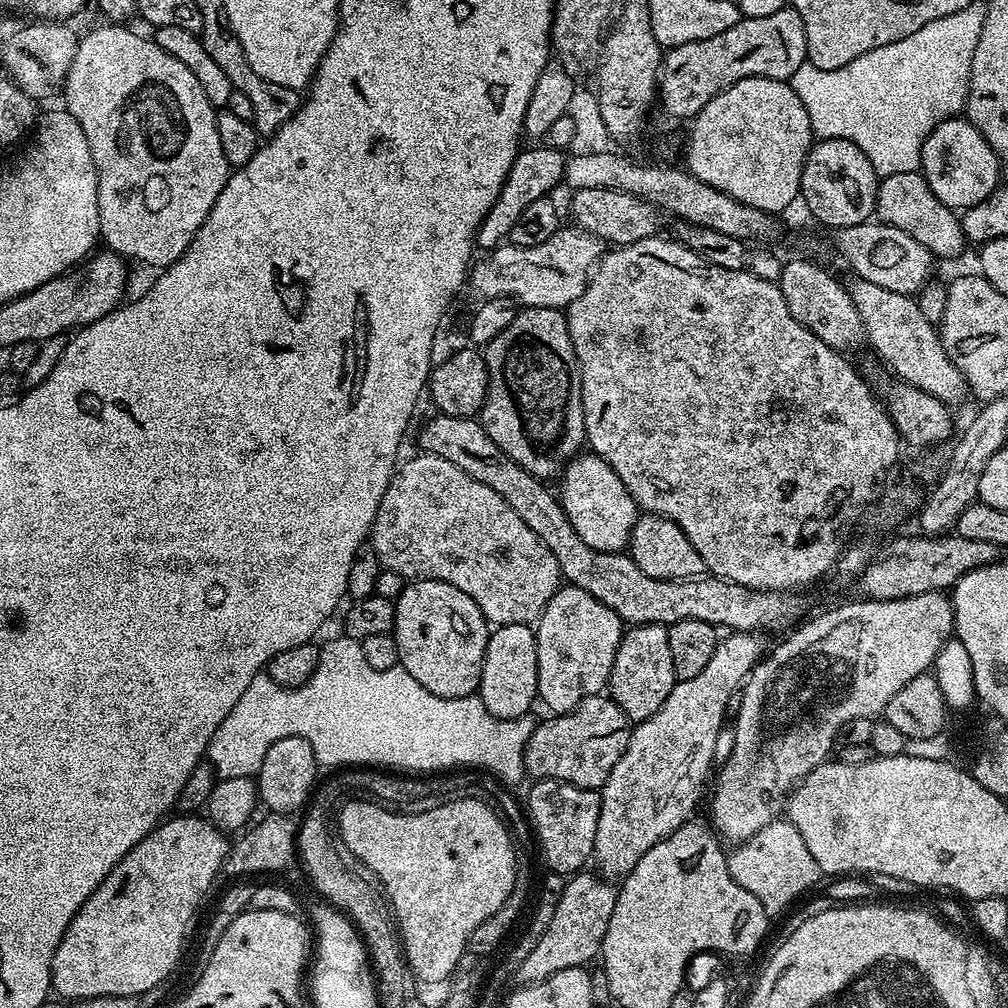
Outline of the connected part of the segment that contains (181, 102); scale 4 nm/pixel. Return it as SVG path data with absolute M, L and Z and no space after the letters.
M111 22L101 23L101 28L88 32L79 37L74 62L70 62L70 70L64 79L62 97L64 96L63 107L74 118L78 118L78 126L82 126L82 134L86 134L86 142L90 146L90 154L94 158L96 177L98 178L98 218L100 219L100 240L103 241L111 251L129 261L141 260L144 264L160 264L167 266L174 263L190 246L194 234L206 222L214 202L218 202L218 194L226 186L230 175L230 166L226 162L226 154L222 154L222 141L218 139L218 126L216 125L217 109L206 98L202 86L198 86L198 78L178 62L178 58L170 58L166 50L156 45L155 39L139 36L131 32L124 24Z

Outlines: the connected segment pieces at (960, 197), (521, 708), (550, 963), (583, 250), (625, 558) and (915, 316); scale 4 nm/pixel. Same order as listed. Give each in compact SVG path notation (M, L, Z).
M952 116L926 138L920 155L920 172L934 190L938 202L953 210L963 210L982 202L1001 183L1002 165L996 151L967 118Z
M502 624L489 635L484 665L482 666L482 678L478 695L480 701L494 714L503 720L517 720L520 716L527 716L533 710L532 703L537 703L536 683L538 682L538 658L536 657L536 634L526 624Z
M581 870L565 883L550 924L525 960L515 965L514 972L521 985L542 982L558 970L588 966L592 959L600 956L600 947L604 944L606 930L610 926L610 914L614 914L618 888L615 883L596 876L591 876L588 870Z
M562 226L546 242L538 246L519 248L511 242L501 243L487 253L485 260L477 259L470 268L470 288L477 292L477 297L489 300L499 296L511 296L517 305L525 308L559 308L567 309L569 304L582 294L588 284L588 277L592 275L602 255L602 241L589 232L581 232L575 226Z
M439 414L433 417L433 420L425 422L424 429L420 432L420 444L424 447L421 449L438 458L446 458L446 462L454 462L458 470L490 486L490 490L502 497L512 507L514 514L518 514L518 518L522 518L522 522L526 522L526 526L534 530L534 534L550 550L550 554L554 554L561 577L571 587L586 590L586 594L594 594L594 598L610 606L625 625L667 626L674 622L701 620L707 624L732 626L734 632L763 633L764 628L789 629L799 614L800 600L796 597L799 595L791 591L763 592L738 586L711 574L693 576L691 580L650 578L650 574L642 574L642 570L638 570L631 555L624 552L603 552L594 550L594 546L586 546L586 542L578 538L578 530L570 526L570 518L566 518L563 503L558 499L557 493L552 493L545 481L530 474L530 470L518 466L514 458L505 454L494 443L494 438L486 434L479 419Z
M859 278L847 281L846 287L854 306L858 306L858 316L862 318L867 343L872 343L873 350L900 375L897 377L903 383L913 384L915 388L949 406L969 399L970 389L966 378L946 354L937 325L926 322L913 297L874 286L874 282Z

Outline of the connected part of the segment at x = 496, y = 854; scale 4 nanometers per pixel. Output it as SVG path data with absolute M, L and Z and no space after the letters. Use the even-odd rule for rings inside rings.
M354 799L345 804L339 814L339 834L342 842L367 868L374 870L374 874L382 882L382 886L388 891L388 898L392 902L392 910L398 925L398 936L404 946L404 955L408 966L412 970L413 977L417 981L426 980L434 982L438 979L449 978L457 971L459 959L465 954L468 943L470 942L470 932L473 932L506 898L510 898L510 890L514 890L515 880L515 858L518 848L512 845L512 836L506 829L500 828L502 821L500 815L490 806L481 804L477 800L459 800L458 802L446 802L442 806L437 806L424 813L408 813L399 810L389 810L383 803L371 800Z

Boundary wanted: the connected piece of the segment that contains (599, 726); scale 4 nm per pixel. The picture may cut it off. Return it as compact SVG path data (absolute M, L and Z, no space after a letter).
M588 696L573 712L562 712L540 720L530 734L530 742L524 751L524 770L536 780L561 780L579 788L604 787L610 770L630 742L634 724L611 696Z

